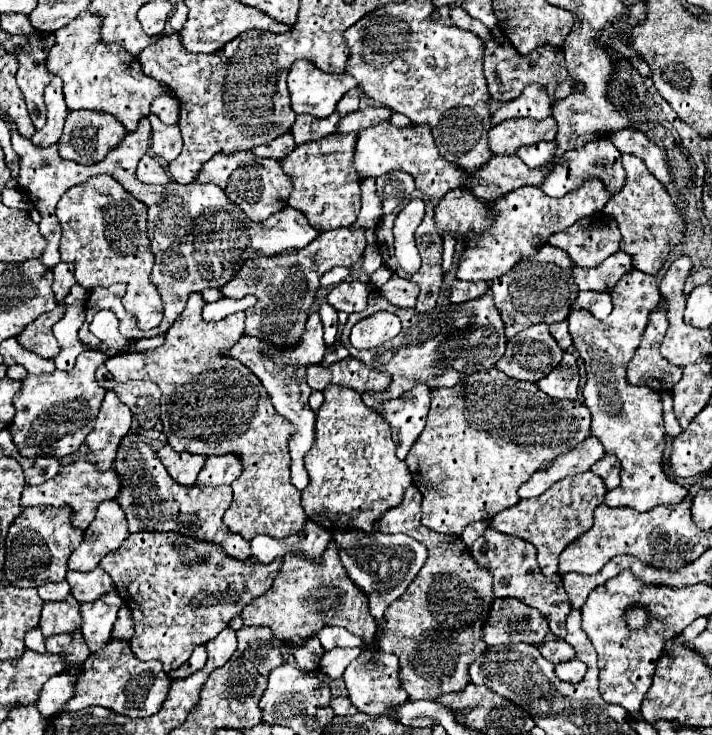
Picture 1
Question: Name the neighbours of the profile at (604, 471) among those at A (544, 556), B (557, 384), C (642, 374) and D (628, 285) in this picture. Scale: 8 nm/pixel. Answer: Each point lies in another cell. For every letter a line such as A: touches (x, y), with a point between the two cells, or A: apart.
A: touches (599, 478)
B: apart
C: apart
D: touches (619, 470)

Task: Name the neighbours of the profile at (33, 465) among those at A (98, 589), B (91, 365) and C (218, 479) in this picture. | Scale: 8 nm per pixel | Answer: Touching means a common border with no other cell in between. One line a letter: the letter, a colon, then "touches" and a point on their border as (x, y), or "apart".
A: apart
B: touches (44, 455)
C: apart

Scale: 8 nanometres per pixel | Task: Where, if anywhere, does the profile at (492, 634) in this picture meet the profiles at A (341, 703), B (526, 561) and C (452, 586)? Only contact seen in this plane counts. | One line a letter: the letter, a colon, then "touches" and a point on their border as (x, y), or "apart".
A: apart
B: touches (529, 606)
C: touches (486, 622)

